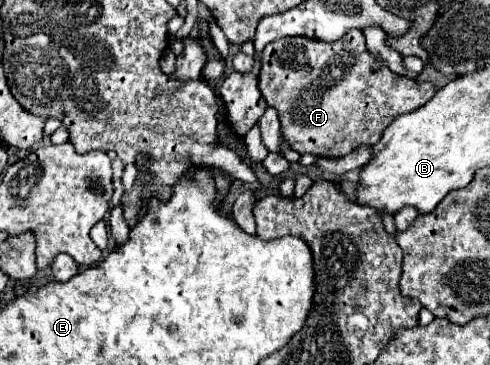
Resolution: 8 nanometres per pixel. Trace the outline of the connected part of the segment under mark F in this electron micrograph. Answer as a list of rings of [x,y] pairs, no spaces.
[[[350,30],[336,42],[316,42],[304,36],[270,42],[262,50],[258,88],[268,106],[278,110],[288,144],[300,154],[326,158],[342,158],[360,144],[372,146],[390,122],[436,94],[432,82],[400,76],[376,60],[360,30]]]

